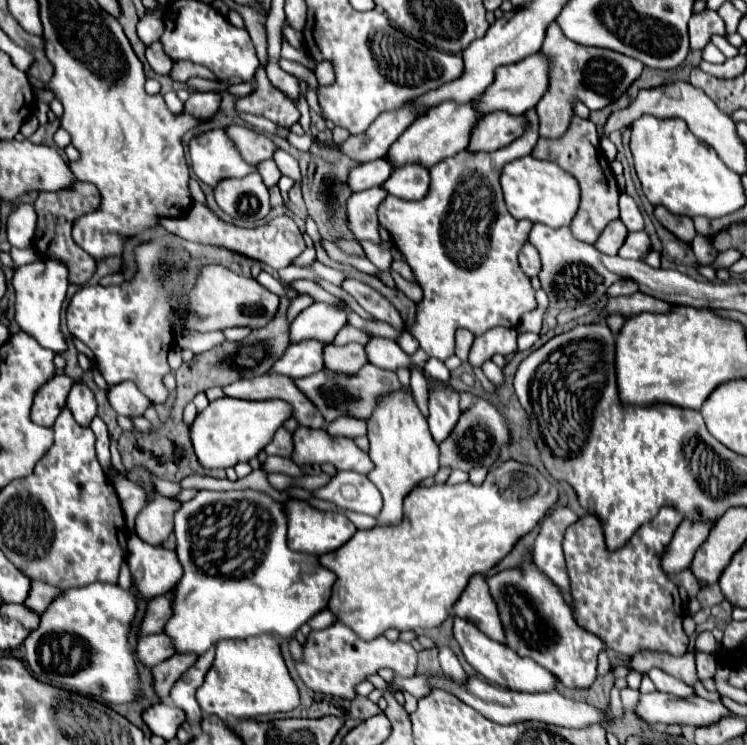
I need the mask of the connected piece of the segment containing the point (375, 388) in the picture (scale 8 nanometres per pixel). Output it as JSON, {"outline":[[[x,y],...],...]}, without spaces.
{"outline":[[[367,362],[357,374],[345,376],[345,374],[331,374],[327,370],[321,370],[313,376],[295,380],[297,388],[305,392],[305,396],[321,410],[327,422],[335,420],[337,416],[355,416],[355,418],[369,418],[375,408],[375,398],[393,390],[399,390],[401,384],[397,380],[397,374],[393,370],[383,370],[371,362]]]}

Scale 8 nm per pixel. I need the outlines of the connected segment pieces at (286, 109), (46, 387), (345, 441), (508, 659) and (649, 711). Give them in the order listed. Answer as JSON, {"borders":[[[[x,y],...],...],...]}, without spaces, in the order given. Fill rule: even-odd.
{"borders":[[[[259,66],[255,72],[253,92],[249,96],[235,98],[235,108],[255,116],[265,116],[271,122],[285,128],[291,128],[301,118],[295,102],[271,84],[271,80],[267,78],[265,66]]],[[[53,376],[47,384],[43,384],[37,390],[37,396],[33,398],[31,420],[39,426],[53,426],[55,418],[59,416],[59,412],[65,404],[71,384],[73,384],[73,380],[67,376]]],[[[299,426],[293,432],[293,440],[295,440],[295,448],[293,448],[291,460],[297,466],[307,466],[307,464],[333,464],[337,470],[353,470],[353,472],[363,472],[363,474],[369,474],[373,470],[373,460],[369,458],[367,452],[363,452],[355,444],[353,438],[347,438],[347,436],[329,436],[323,428],[315,430],[315,428]]],[[[453,616],[453,636],[459,642],[467,662],[491,684],[501,686],[501,688],[509,688],[509,690],[517,690],[517,692],[551,692],[557,688],[559,680],[557,676],[551,676],[545,668],[541,668],[537,662],[529,660],[529,658],[521,658],[517,656],[517,652],[513,652],[509,646],[491,640],[489,636],[481,634],[479,628],[475,624],[471,624],[469,620],[461,620],[459,616]]],[[[667,692],[643,694],[635,710],[643,720],[651,724],[681,724],[681,726],[709,726],[731,712],[723,702],[709,702],[699,696],[679,698]]]]}

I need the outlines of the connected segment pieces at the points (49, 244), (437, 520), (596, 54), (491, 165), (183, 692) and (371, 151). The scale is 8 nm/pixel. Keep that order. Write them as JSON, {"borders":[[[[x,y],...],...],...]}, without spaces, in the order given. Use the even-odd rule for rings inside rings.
{"borders":[[[[73,180],[73,186],[61,190],[61,192],[39,192],[39,198],[35,202],[37,212],[37,234],[35,234],[35,248],[41,258],[57,258],[63,260],[69,266],[69,282],[71,284],[85,284],[93,272],[95,272],[95,260],[85,250],[81,250],[73,238],[71,238],[71,224],[75,218],[91,212],[99,206],[99,192],[89,182]]],[[[513,460],[493,468],[481,486],[465,482],[457,486],[433,484],[427,488],[415,488],[403,500],[403,518],[399,524],[357,530],[341,548],[317,556],[317,560],[337,576],[329,600],[331,612],[337,622],[351,628],[361,640],[373,640],[389,628],[397,628],[401,632],[439,626],[449,616],[451,606],[467,586],[469,578],[473,574],[485,574],[495,566],[513,548],[513,544],[527,534],[539,518],[543,518],[547,508],[557,502],[557,496],[557,488],[551,486],[535,468]]],[[[555,20],[545,30],[545,40],[539,54],[549,60],[549,86],[537,104],[539,134],[545,138],[559,138],[567,130],[575,100],[585,102],[589,110],[601,110],[617,100],[631,86],[631,82],[639,78],[643,70],[643,64],[639,60],[633,60],[625,54],[605,48],[591,48],[569,40],[567,36],[563,36]]],[[[535,110],[525,112],[525,118],[529,126],[525,128],[525,134],[519,136],[515,142],[495,150],[495,152],[459,152],[457,156],[451,156],[437,166],[429,170],[431,174],[431,186],[423,200],[417,202],[405,202],[401,198],[387,196],[383,204],[377,210],[379,224],[391,234],[393,244],[399,248],[399,252],[405,256],[407,264],[415,272],[415,278],[419,286],[423,288],[423,300],[417,304],[417,320],[411,328],[411,334],[419,340],[419,346],[439,360],[447,360],[453,356],[455,346],[455,330],[467,328],[475,336],[487,332],[495,326],[505,328],[517,328],[523,314],[535,310],[535,290],[531,288],[529,278],[523,274],[517,254],[521,246],[527,242],[529,230],[533,222],[529,220],[515,220],[505,202],[503,192],[499,186],[499,174],[501,168],[521,156],[531,154],[535,142],[537,142],[537,114]]],[[[211,648],[209,652],[201,654],[197,658],[197,664],[193,664],[193,668],[189,668],[173,686],[171,690],[171,700],[177,708],[181,708],[187,716],[187,722],[197,728],[199,722],[201,722],[201,708],[195,700],[195,692],[197,688],[203,684],[203,678],[207,674],[207,670],[211,668],[213,664],[213,658],[215,658],[215,648]]],[[[403,104],[399,110],[381,114],[367,132],[349,136],[337,148],[357,162],[371,162],[383,158],[387,148],[401,136],[401,132],[417,118],[411,104]]]]}

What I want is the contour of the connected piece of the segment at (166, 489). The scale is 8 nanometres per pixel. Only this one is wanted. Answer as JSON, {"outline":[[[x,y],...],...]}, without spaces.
{"outline":[[[156,478],[153,483],[156,494],[163,496],[174,496],[181,491],[180,483],[174,483],[162,478]]]}

